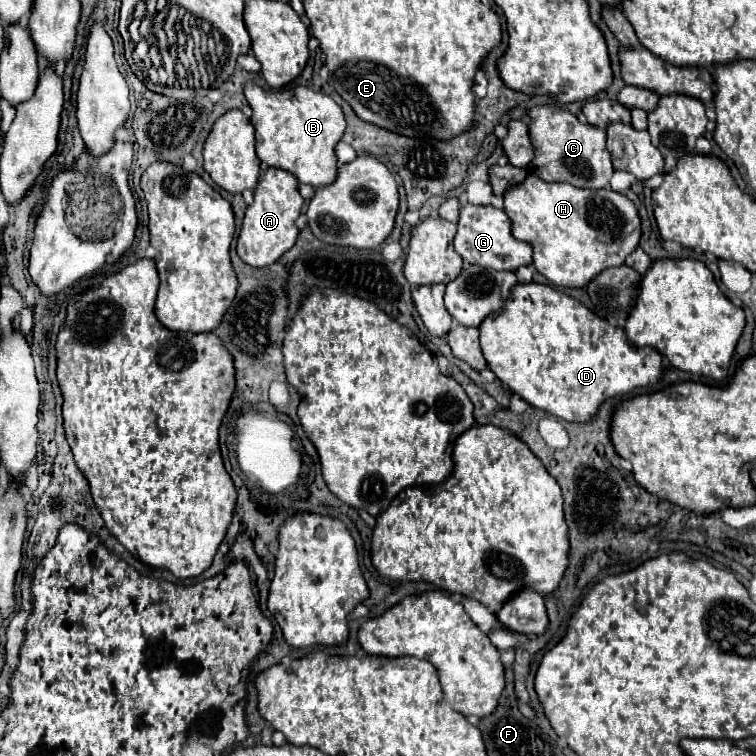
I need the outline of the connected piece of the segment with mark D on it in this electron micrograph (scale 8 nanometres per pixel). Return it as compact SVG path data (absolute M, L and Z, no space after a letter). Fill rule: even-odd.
M516 284L502 312L480 326L488 368L522 400L566 422L586 424L614 396L650 388L664 376L664 356L632 344L626 332L608 324L576 298L546 284Z

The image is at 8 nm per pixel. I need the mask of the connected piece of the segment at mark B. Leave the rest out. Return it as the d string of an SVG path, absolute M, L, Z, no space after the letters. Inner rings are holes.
M252 82L244 86L244 94L252 108L256 154L264 164L288 170L302 184L310 184L314 188L328 186L336 180L336 144L344 136L346 118L342 108L330 96L314 92L308 86L290 86L280 92L266 92Z

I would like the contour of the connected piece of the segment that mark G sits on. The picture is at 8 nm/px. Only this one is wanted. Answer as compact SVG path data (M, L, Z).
M466 204L460 208L458 232L454 238L454 248L466 264L478 264L490 270L518 270L520 266L532 264L532 246L528 242L516 240L512 234L512 220L504 210L494 206L472 206Z

